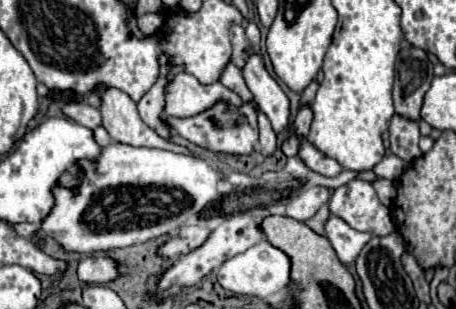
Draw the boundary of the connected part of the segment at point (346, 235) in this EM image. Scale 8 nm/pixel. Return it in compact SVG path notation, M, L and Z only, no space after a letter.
M330 216L326 222L326 238L330 240L332 248L336 250L340 262L350 268L354 266L358 252L368 244L372 234L358 232L354 228L350 228L342 218Z

